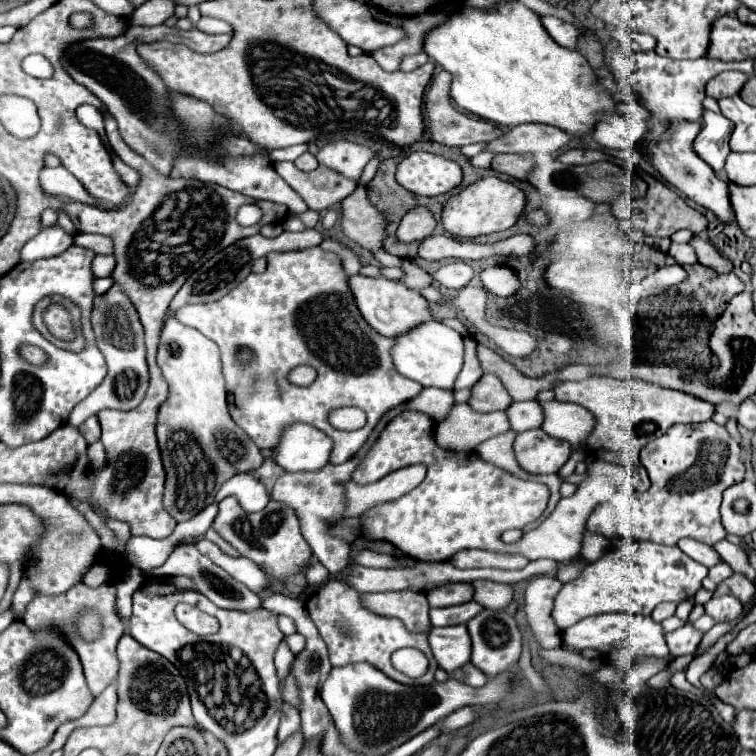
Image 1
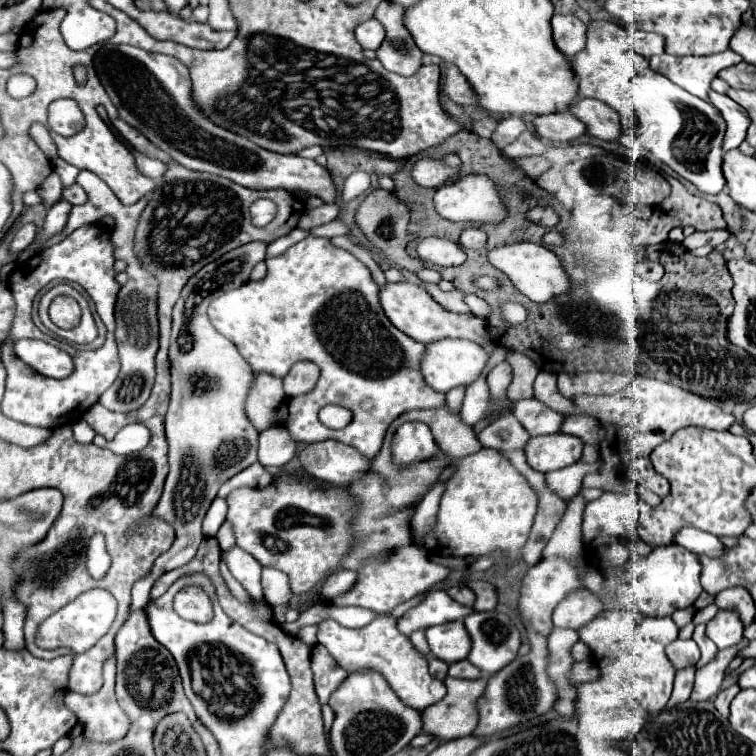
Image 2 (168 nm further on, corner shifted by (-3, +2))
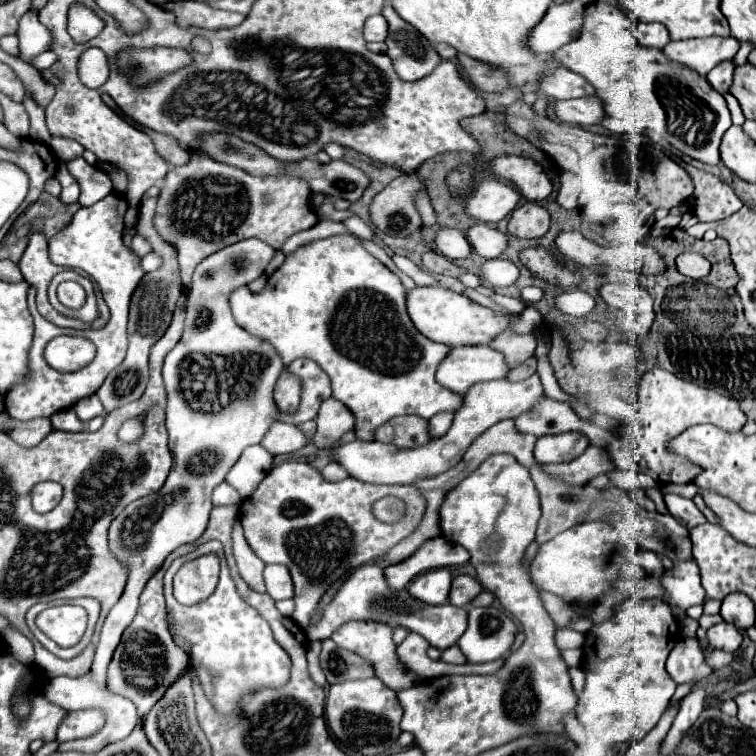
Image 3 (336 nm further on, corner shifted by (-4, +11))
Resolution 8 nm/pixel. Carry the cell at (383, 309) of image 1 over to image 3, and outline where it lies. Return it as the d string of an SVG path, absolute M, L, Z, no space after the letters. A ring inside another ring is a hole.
M432 285L432 287L414 287L406 291L406 309L416 325L416 329L436 343L444 343L448 347L456 345L476 345L476 343L490 343L494 341L500 331L508 327L508 317L494 309L474 303L462 293L454 293L446 287Z

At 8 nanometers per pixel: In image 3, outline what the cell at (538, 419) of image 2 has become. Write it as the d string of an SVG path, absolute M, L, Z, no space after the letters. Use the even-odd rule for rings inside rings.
M544 395L544 401L516 417L516 427L522 433L532 433L536 437L550 435L550 433L566 433L566 431L580 431L584 433L592 445L604 447L608 439L608 431L584 421L576 415L576 411L562 401L550 399Z

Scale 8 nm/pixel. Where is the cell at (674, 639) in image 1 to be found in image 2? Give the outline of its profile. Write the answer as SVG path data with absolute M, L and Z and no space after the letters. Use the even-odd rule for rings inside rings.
M677 638L667 646L667 658L671 660L675 670L683 670L687 666L693 666L699 660L699 646L695 640L681 640Z

